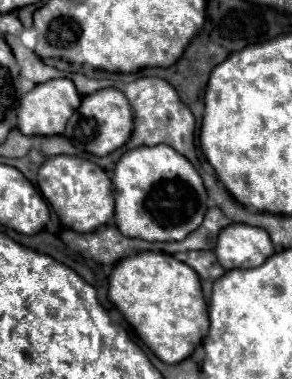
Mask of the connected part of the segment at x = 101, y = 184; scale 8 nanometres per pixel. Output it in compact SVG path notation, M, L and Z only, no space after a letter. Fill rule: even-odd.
M77 156L47 158L39 168L37 186L65 228L71 228L75 232L93 232L95 228L107 224L113 218L115 200L111 180L105 170L91 160Z

